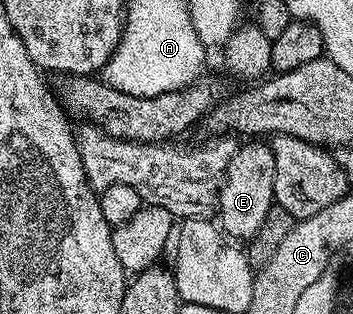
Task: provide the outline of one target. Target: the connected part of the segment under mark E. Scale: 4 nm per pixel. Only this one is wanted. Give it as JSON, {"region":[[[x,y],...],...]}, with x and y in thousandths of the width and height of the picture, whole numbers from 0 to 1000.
{"region":[[[697,446],[666,490],[654,487],[640,510],[640,535],[626,557],[629,596],[612,605],[612,656],[618,643],[618,694],[629,745],[654,761],[703,764],[748,713],[748,688],[759,688],[776,640],[776,573],[782,529],[776,490],[762,462],[742,446]]]}

